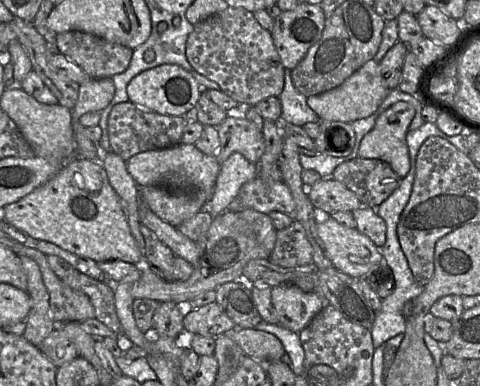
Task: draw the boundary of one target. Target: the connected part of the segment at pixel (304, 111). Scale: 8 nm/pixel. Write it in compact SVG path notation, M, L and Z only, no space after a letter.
M285 68L284 88L279 95L281 102L281 122L296 126L306 123L320 123L318 115L308 106L307 98L293 84L291 71Z

